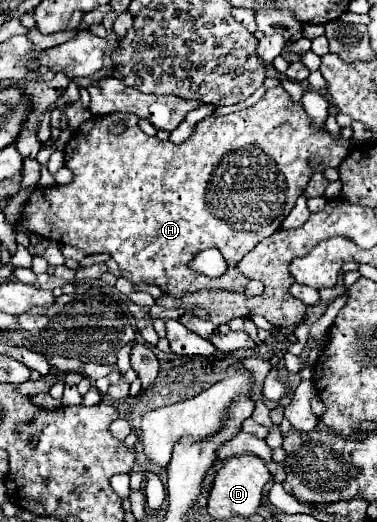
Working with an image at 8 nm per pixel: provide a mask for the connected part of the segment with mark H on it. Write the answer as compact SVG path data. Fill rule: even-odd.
M276 86L276 88L270 88L266 90L266 94L250 108L244 108L240 112L234 112L234 114L228 114L228 116L208 116L204 120L200 120L192 132L192 136L184 142L184 144L172 144L170 140L158 140L158 138L152 138L152 136L146 136L140 128L138 128L138 118L134 114L108 114L108 116L100 116L100 118L92 118L88 122L84 122L70 138L64 154L66 154L66 166L72 170L74 178L70 184L66 186L54 186L54 188L38 188L34 190L34 194L28 198L26 206L24 206L24 222L20 226L20 230L28 232L28 234L38 234L38 236L44 236L46 240L54 240L58 244L68 244L68 246L74 246L78 250L84 250L88 256L92 254L100 254L100 252L108 252L110 258L114 258L120 266L120 274L130 280L132 284L134 282L148 282L148 284L156 284L160 286L164 292L168 294L174 294L174 296L182 296L186 292L198 292L198 290L204 290L204 288L226 288L226 290L236 290L236 292L242 292L244 286L248 284L246 278L242 278L242 274L238 274L234 270L236 262L242 260L260 240L272 236L282 220L290 214L290 210L294 208L296 204L296 198L304 192L310 176L312 176L312 164L316 166L340 166L340 162L350 154L352 150L352 142L350 140L334 140L328 130L318 130L312 120L306 116L304 108L300 104L292 104L288 92L282 88L282 86ZM112 124L124 124L124 132L122 134L112 134L110 132L110 126ZM206 248L218 248L222 252L222 256L226 258L228 262L228 270L220 276L220 278L190 278L190 268L188 268L188 262L190 262L190 256L194 256L196 252L200 250L206 250Z

